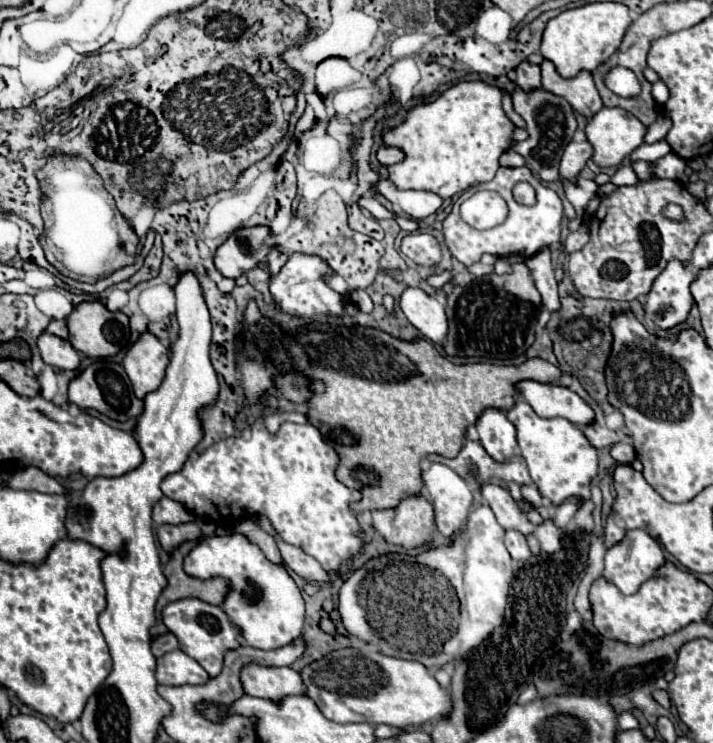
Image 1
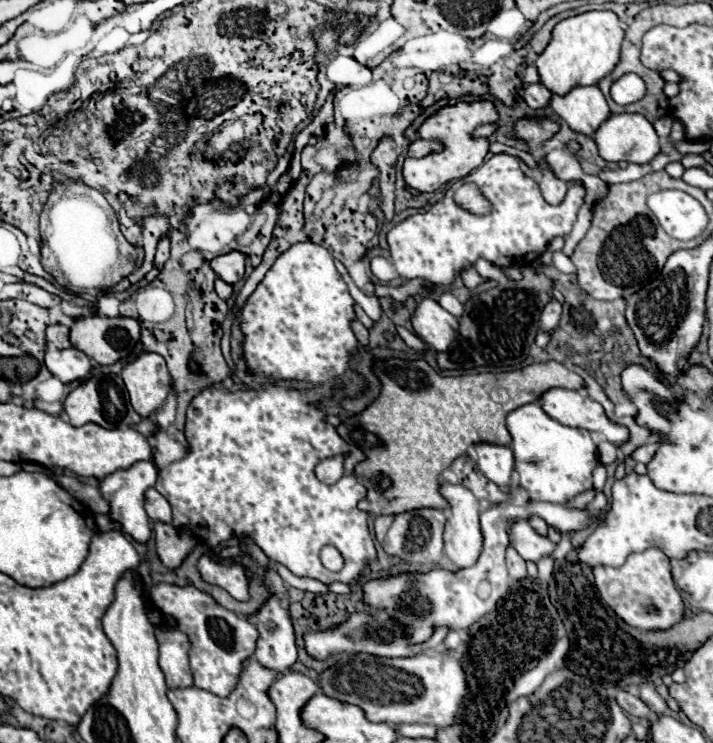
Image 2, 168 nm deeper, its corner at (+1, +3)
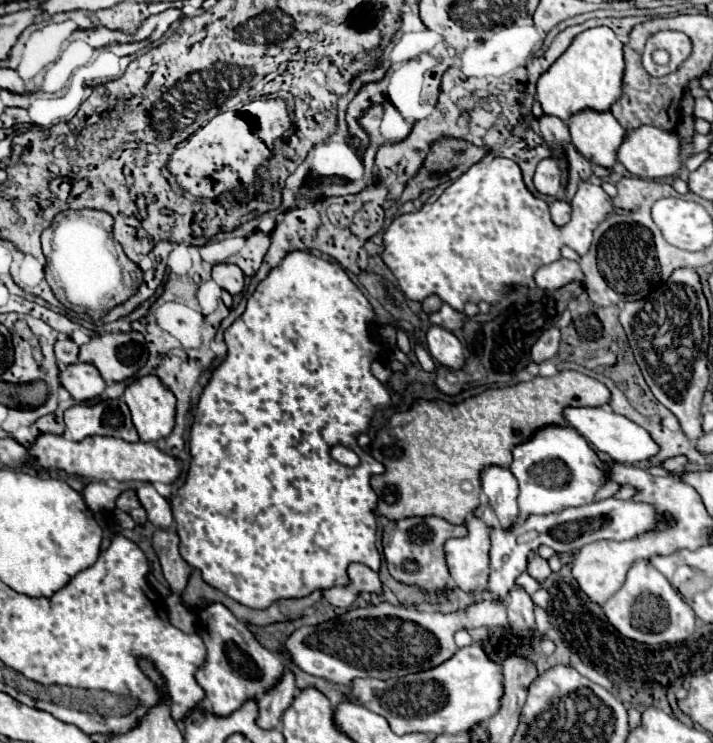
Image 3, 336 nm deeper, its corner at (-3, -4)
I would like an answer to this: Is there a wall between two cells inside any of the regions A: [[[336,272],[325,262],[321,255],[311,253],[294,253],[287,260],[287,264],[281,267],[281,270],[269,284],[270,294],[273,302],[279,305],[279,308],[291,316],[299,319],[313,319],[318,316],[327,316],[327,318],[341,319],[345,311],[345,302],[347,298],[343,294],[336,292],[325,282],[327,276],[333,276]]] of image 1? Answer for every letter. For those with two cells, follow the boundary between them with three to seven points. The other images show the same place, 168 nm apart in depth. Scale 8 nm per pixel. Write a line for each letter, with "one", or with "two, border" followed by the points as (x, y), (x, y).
A: one

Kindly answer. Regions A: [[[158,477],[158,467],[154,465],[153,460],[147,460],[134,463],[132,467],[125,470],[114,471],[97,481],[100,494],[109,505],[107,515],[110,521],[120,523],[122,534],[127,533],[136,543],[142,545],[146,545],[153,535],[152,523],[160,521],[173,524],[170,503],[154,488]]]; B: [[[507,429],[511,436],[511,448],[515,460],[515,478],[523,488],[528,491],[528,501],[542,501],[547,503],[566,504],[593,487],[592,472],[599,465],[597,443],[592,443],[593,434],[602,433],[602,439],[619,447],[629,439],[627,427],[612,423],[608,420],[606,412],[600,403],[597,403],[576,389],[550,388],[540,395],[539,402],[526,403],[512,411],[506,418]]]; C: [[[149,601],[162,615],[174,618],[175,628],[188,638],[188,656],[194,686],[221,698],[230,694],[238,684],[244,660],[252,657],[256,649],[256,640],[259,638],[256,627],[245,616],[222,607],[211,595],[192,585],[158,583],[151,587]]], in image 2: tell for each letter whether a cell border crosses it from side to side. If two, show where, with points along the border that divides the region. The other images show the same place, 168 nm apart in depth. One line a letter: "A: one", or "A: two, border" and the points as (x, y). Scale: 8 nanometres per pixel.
A: two, border (153, 488), (150, 487), (144, 493), (144, 510), (152, 522)
B: two, border (539, 402), (541, 408), (552, 418), (568, 426), (584, 428), (593, 433)
C: one

